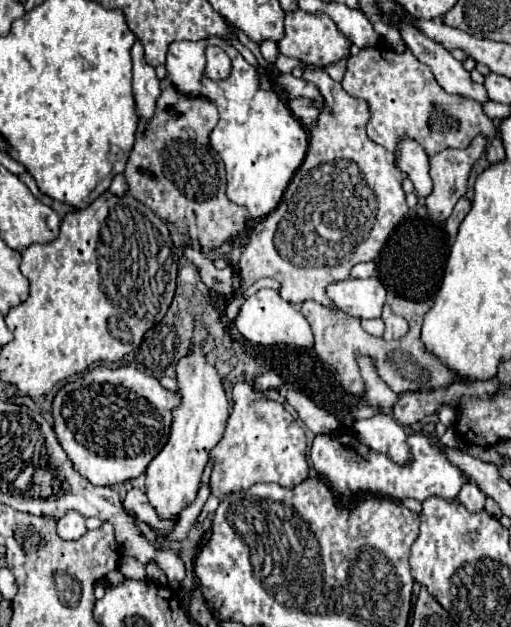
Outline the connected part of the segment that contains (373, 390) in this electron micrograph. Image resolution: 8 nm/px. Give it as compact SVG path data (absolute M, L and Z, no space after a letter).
M366 356L358 358L358 366L362 372L362 378L366 382L366 394L364 400L371 406L378 406L380 408L391 408L397 402L398 396L386 386L382 384L382 380L378 380L378 374L372 366L372 360Z

